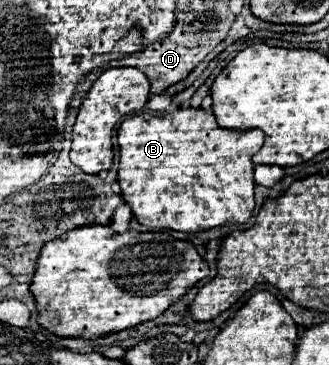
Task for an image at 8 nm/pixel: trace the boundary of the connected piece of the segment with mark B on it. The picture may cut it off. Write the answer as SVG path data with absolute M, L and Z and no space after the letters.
M178 107L172 113L134 113L118 129L118 183L140 225L200 233L224 223L246 223L254 211L252 155L262 147L260 129L222 129L210 111Z

